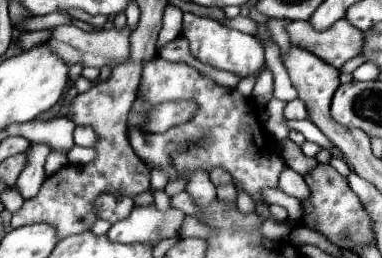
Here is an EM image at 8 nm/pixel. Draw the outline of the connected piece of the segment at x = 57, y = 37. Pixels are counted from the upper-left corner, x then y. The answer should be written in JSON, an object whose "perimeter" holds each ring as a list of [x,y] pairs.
{"perimeter":[[[61,25],[61,27],[53,29],[53,37],[47,43],[69,65],[83,63],[85,67],[111,67],[113,69],[115,65],[129,61],[129,37],[131,37],[131,33],[133,33],[133,29],[127,25],[123,29],[101,29],[101,31],[91,31],[91,33],[81,31],[77,27],[71,27],[71,25]]]}

